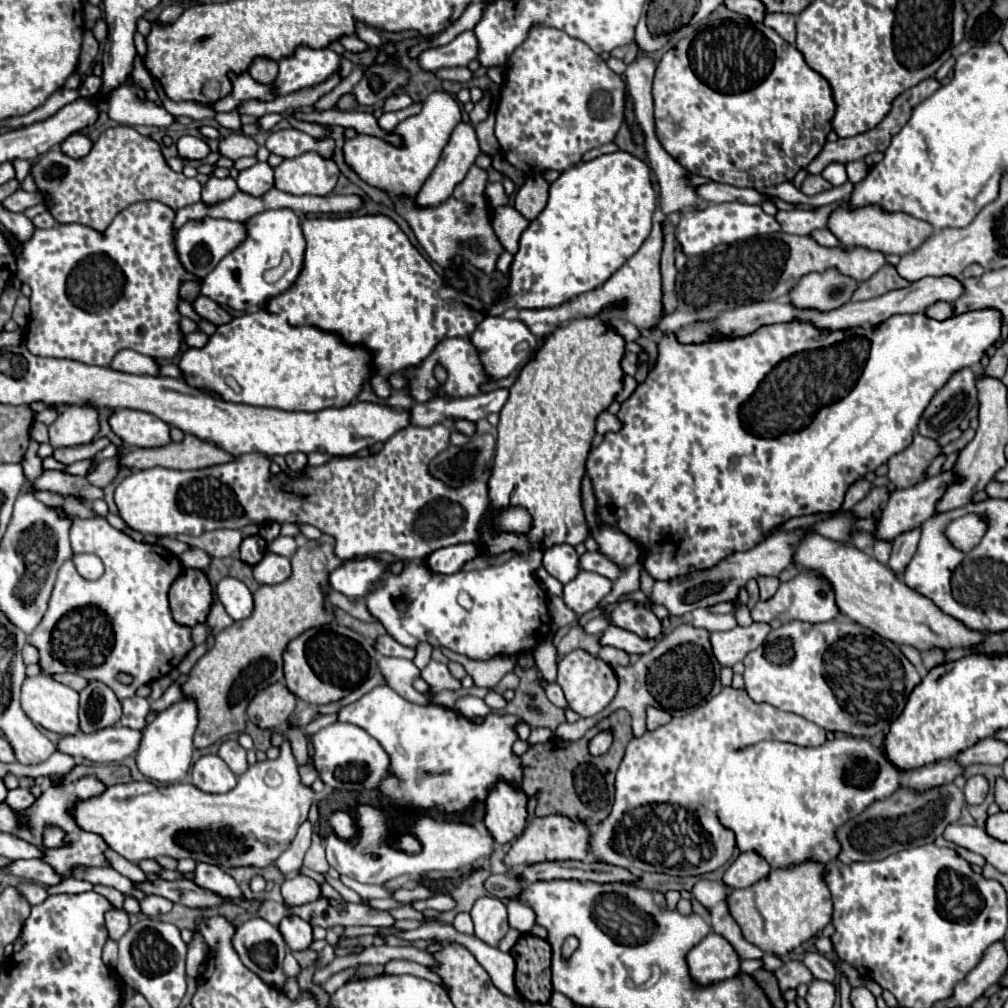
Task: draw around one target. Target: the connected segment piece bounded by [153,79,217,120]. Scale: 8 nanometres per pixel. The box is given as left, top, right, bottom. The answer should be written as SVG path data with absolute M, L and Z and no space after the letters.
M153 79L153 85L162 101L163 107L174 116L187 116L193 120L212 119L216 111L191 101L174 102L166 97L158 80Z

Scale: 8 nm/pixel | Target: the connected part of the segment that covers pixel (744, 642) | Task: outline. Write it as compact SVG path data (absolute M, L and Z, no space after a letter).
M753 623L749 627L735 627L725 633L711 633L713 653L721 665L733 667L749 651L757 649L769 631L771 627L767 623Z

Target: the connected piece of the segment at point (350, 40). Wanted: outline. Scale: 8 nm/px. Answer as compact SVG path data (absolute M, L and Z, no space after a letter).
M357 35L341 37L341 39L339 39L339 43L341 43L347 51L351 51L351 53L363 53L363 51L367 51L367 49L369 49L369 45L367 45L365 41L361 41Z

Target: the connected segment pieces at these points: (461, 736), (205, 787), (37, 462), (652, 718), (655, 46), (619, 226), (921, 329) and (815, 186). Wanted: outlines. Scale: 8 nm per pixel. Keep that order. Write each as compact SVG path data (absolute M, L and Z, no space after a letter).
M381 685L359 701L345 705L339 711L339 721L365 729L387 751L389 775L379 783L379 807L397 809L403 817L429 809L461 815L473 809L477 801L485 801L501 779L515 789L521 787L523 761L513 753L513 741L517 739L513 725L523 721L517 716L489 713L483 723L475 723L455 709L405 701L391 687Z
M203 755L191 769L193 785L207 793L225 793L235 787L237 777L217 755Z
M31 439L29 443L29 449L27 449L27 455L23 457L21 465L23 467L23 473L25 473L25 479L29 483L33 483L39 476L43 473L42 460L39 455L37 455L37 443Z
M651 707L651 709L647 711L647 729L649 729L649 731L653 731L653 729L657 729L657 727L669 723L669 721L671 721L671 715L669 715L667 711L663 711L663 709Z
M650 2L645 3L643 14L635 29L635 43L637 43L637 47L639 47L643 53L647 53L647 55L662 49L668 42L668 35L659 35L659 37L651 37L651 35L649 35L649 30L646 25L646 14L649 3Z
M615 151L615 153L609 153L609 155L599 155L597 159L591 159L591 161L587 161L587 163L579 163L579 165L575 165L575 167L563 171L563 173L559 175L559 179L551 183L547 207L545 207L545 209L539 213L539 217L537 217L539 227L527 227L527 229L523 231L523 235L521 235L519 251L517 251L517 255L515 255L515 259L513 259L513 265L511 265L511 285L509 285L509 289L507 289L509 297L505 295L503 301L499 301L497 305L493 305L493 307L489 309L489 315L501 315L501 313L503 313L505 309L509 309L509 307L515 307L515 309L525 309L525 307L555 307L555 305L559 305L559 303L563 303L563 301L569 301L569 299L573 299L573 297L577 297L577 295L581 295L581 293L585 293L585 291L591 291L591 289L603 285L603 283L605 283L605 281L641 247L641 243L647 239L647 235L649 235L649 231L651 231L651 217L653 217L655 209L657 209L657 191L655 191L655 187L651 187L651 169L649 169L649 165L647 165L643 159L639 159L637 155L631 155L631 153L627 153L627 151Z
M993 309L969 311L945 321L929 319L923 313L893 315L879 327L855 327L851 331L815 331L811 323L795 321L759 327L755 335L745 335L743 339L711 339L711 343L691 345L679 343L675 333L665 333L657 343L659 355L647 379L637 385L625 403L621 403L617 417L623 427L617 433L607 433L603 443L597 449L591 449L587 457L587 475L593 483L599 521L623 531L631 541L635 541L643 549L639 559L643 569L659 581L691 575L691 571L707 571L707 567L715 567L719 559L727 559L727 555L733 555L735 551L747 551L761 543L775 527L793 517L837 513L851 483L863 479L867 471L875 471L879 465L887 463L891 455L897 455L911 445L917 421L937 389L941 389L955 371L979 363L983 353L1001 337L999 317L999 311Z
M807 175L807 179L801 185L801 191L805 195L817 195L821 191L829 191L833 185L829 181L825 181L821 175Z

